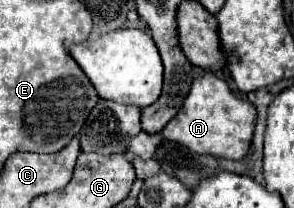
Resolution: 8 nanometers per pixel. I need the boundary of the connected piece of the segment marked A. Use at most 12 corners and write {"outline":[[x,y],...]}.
{"outline":[[212,72],[192,80],[166,140],[242,160],[254,106]]}

